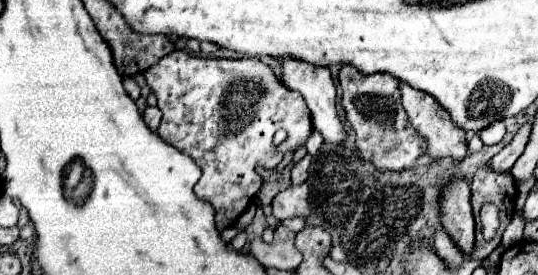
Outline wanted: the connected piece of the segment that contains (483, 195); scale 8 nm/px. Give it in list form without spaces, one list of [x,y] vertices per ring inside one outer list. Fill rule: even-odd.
[[[481,166],[471,182],[471,204],[473,204],[473,214],[479,230],[479,210],[485,202],[509,202],[509,210],[513,210],[513,200],[515,200],[515,180],[509,174],[497,174],[491,172],[491,168]]]

